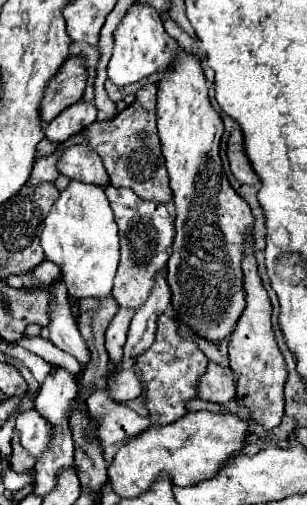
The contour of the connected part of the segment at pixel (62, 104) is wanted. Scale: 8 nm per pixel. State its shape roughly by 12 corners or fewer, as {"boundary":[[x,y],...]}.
{"boundary":[[71,56],[49,82],[41,102],[43,122],[83,100],[85,56]]}

